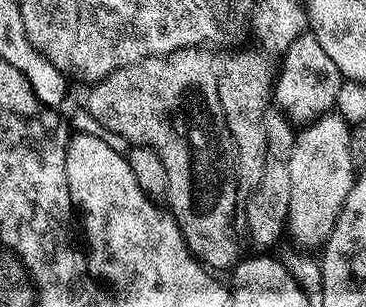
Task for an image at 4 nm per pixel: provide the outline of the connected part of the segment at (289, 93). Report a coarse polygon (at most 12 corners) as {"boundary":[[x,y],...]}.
{"boundary":[[312,32],[282,54],[275,104],[299,123],[335,110],[345,78]]}

